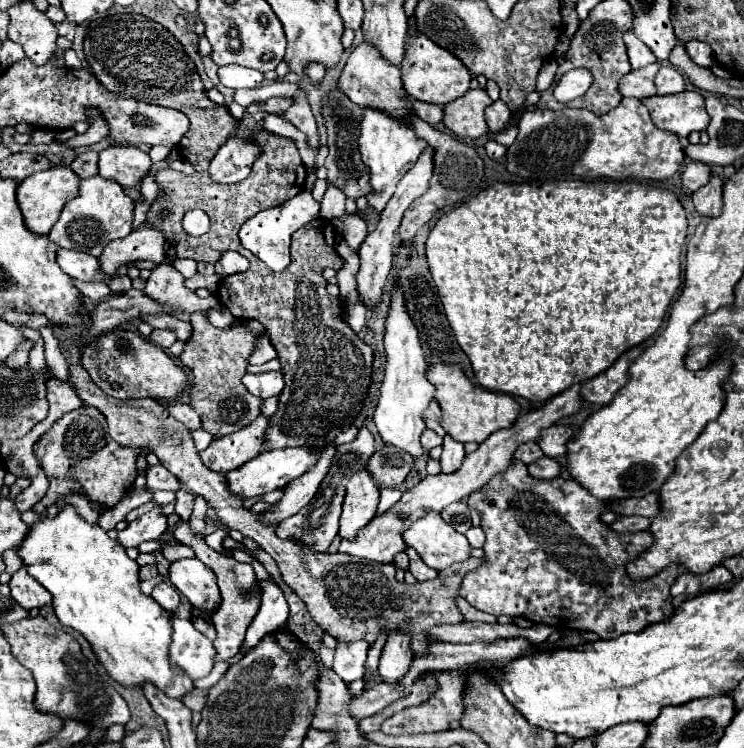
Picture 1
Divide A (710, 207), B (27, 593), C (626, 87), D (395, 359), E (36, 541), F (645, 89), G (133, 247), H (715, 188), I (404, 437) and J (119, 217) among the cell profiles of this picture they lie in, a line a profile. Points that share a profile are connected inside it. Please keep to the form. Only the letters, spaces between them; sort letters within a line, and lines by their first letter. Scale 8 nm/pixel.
A H
B
C F
D I
E
G
J

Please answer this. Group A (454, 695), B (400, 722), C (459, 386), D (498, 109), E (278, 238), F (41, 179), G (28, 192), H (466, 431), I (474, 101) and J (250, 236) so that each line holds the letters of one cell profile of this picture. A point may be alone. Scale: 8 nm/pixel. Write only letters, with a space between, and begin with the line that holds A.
A B
C H
D
E J
F G
I

